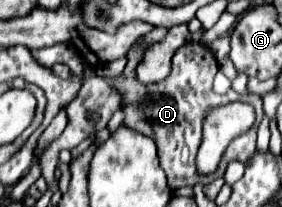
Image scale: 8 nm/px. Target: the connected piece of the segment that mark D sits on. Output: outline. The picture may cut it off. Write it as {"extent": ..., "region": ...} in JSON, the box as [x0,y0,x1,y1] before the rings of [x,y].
{"extent":[112,41,262,191],"region":[[[190,41],[176,51],[176,55],[172,59],[172,73],[164,81],[152,83],[152,85],[142,85],[136,81],[136,75],[134,75],[134,69],[136,69],[142,53],[144,53],[144,47],[134,45],[130,49],[128,65],[120,77],[112,79],[112,87],[124,93],[124,103],[122,103],[124,111],[126,111],[124,125],[128,125],[144,135],[150,135],[156,141],[158,153],[160,153],[160,163],[162,163],[162,169],[168,177],[168,187],[172,191],[176,191],[184,185],[194,187],[198,181],[202,185],[206,185],[206,183],[212,183],[214,179],[222,177],[226,171],[226,165],[232,159],[242,161],[242,163],[248,161],[248,157],[256,149],[256,125],[250,131],[246,131],[244,135],[236,137],[228,145],[228,149],[224,151],[224,159],[214,173],[208,173],[208,175],[198,173],[196,171],[196,153],[202,143],[202,123],[208,117],[210,107],[222,107],[232,101],[250,103],[256,109],[256,113],[260,115],[262,113],[262,97],[256,97],[252,93],[238,95],[234,91],[228,91],[224,95],[214,93],[212,91],[212,59],[216,59],[216,57],[208,47],[204,47],[196,41]]]}

